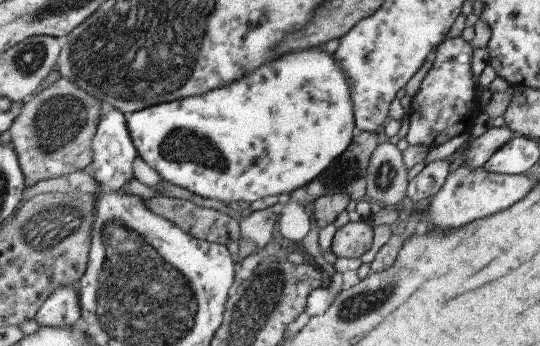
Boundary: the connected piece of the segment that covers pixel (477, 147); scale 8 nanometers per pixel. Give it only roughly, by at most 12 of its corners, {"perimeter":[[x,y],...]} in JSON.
{"perimeter":[[506,124],[471,140],[464,166],[480,168],[516,134]]}

